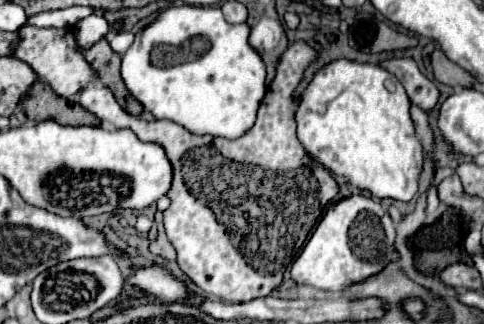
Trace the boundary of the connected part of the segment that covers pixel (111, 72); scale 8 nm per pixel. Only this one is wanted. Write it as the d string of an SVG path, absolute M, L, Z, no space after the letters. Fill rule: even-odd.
M98 41L96 45L88 47L84 51L86 61L98 71L100 81L112 89L116 101L130 113L130 115L140 115L142 113L142 105L128 93L122 77L120 77L120 55L114 53L110 49L110 43Z

